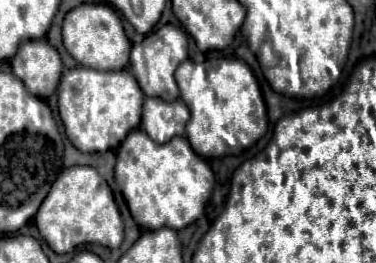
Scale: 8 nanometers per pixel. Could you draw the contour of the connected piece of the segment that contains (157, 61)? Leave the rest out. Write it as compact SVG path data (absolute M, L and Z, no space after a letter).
M171 24L151 32L141 43L132 46L128 69L133 76L137 76L137 82L145 96L157 96L163 98L165 102L173 102L179 98L179 88L175 86L173 74L175 68L187 58L187 46L189 46L187 32Z

